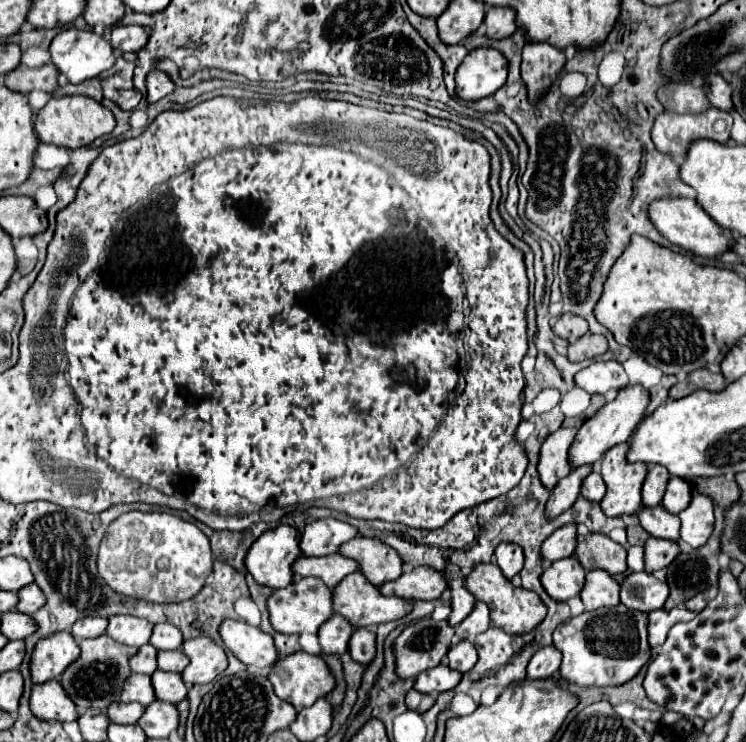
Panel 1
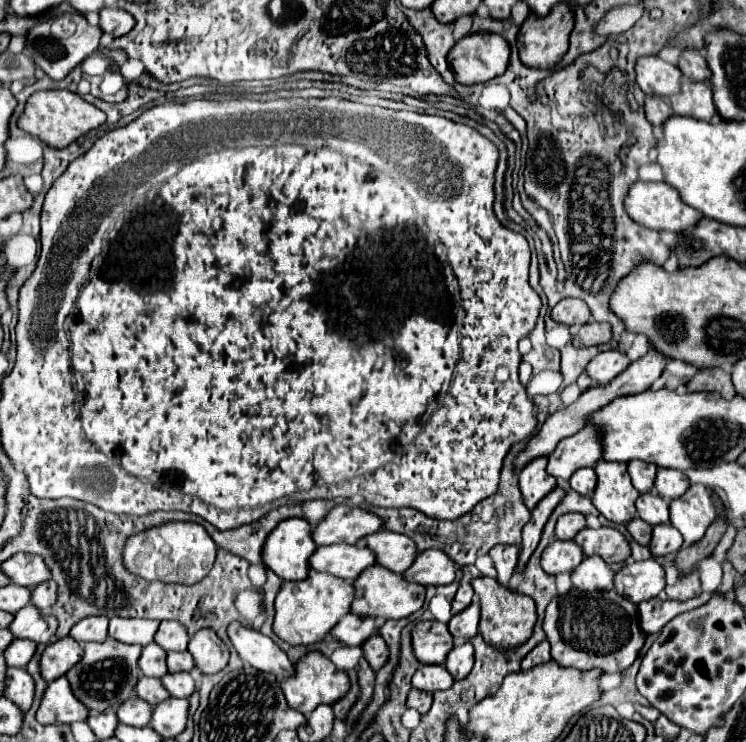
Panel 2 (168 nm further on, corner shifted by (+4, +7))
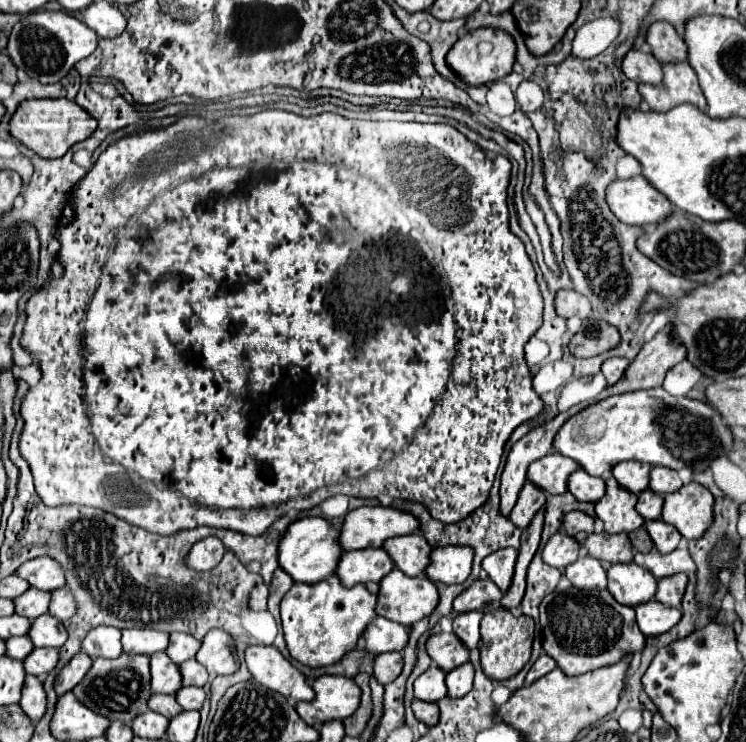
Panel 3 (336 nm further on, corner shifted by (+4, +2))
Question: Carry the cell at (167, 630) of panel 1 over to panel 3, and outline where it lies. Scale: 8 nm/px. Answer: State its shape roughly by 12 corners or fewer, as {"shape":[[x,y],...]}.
{"shape":[[170,633],[166,653],[174,663],[192,659],[200,641]]}

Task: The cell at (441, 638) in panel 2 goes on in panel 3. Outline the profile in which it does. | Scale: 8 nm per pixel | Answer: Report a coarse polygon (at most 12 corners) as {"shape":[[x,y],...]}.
{"shape":[[454,633],[430,635],[426,651],[444,671],[468,661]]}

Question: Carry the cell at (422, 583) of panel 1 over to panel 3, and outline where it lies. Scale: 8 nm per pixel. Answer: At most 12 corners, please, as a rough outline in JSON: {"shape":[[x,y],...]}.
{"shape":[[436,547],[424,575],[434,583],[464,583],[470,547]]}

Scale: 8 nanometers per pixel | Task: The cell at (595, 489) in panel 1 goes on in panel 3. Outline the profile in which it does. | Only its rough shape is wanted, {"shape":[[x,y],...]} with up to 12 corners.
{"shape":[[578,469],[568,491],[578,501],[596,503],[604,495],[604,479]]}

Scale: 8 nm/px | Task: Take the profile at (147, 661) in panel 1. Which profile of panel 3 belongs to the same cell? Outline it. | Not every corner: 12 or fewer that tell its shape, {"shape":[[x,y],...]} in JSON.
{"shape":[[164,651],[150,655],[154,693],[182,687],[178,665]]}

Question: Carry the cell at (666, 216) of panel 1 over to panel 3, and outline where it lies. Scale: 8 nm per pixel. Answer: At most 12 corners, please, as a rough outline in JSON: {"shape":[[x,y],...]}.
{"shape":[[644,177],[616,179],[606,201],[626,225],[658,225],[674,205]]}

